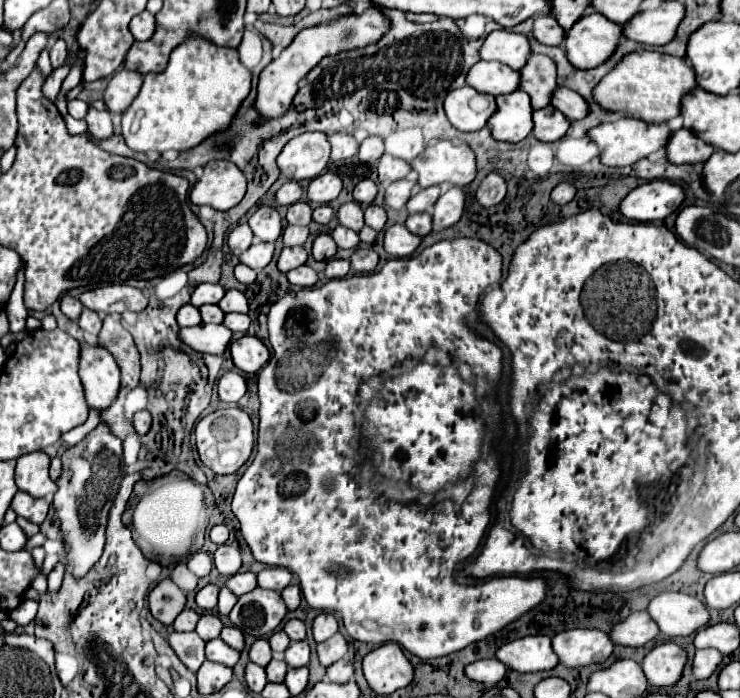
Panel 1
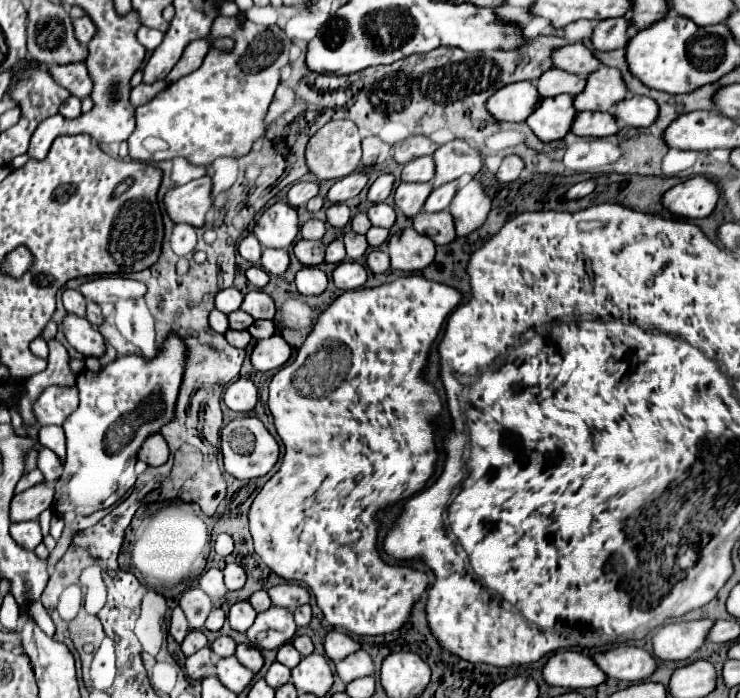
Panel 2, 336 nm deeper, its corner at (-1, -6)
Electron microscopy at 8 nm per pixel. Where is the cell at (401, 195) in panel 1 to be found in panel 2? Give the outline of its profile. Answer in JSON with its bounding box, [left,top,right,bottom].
[394,182,434,218]

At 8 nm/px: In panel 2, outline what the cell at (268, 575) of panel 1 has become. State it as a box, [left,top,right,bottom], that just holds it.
[268,584,310,610]

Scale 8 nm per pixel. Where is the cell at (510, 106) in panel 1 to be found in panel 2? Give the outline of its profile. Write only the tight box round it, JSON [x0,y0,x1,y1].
[526,94,578,142]

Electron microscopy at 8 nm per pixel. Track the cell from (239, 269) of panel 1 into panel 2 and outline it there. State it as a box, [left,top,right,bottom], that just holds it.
[246,266,270,288]

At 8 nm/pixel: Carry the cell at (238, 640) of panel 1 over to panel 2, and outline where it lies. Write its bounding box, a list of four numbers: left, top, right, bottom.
[236,644,264,674]

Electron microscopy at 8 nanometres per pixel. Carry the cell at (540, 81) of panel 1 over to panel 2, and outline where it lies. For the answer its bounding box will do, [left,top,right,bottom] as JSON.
[576,66,628,112]

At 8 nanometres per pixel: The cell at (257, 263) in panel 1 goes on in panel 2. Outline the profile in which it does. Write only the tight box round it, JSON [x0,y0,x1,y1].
[260,248,290,274]

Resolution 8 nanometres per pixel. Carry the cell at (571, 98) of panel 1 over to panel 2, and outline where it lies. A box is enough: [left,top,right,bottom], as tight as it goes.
[614,96,658,128]

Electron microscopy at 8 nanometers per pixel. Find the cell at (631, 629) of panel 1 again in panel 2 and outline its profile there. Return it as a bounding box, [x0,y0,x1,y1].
[654,620,714,660]

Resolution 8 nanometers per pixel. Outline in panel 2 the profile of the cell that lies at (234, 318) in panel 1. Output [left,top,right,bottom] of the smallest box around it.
[248,320,276,340]

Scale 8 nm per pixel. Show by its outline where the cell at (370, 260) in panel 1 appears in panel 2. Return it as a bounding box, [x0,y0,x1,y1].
[368,248,390,272]

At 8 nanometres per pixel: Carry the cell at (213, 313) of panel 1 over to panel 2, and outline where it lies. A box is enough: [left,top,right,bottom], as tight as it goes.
[228,310,254,330]

